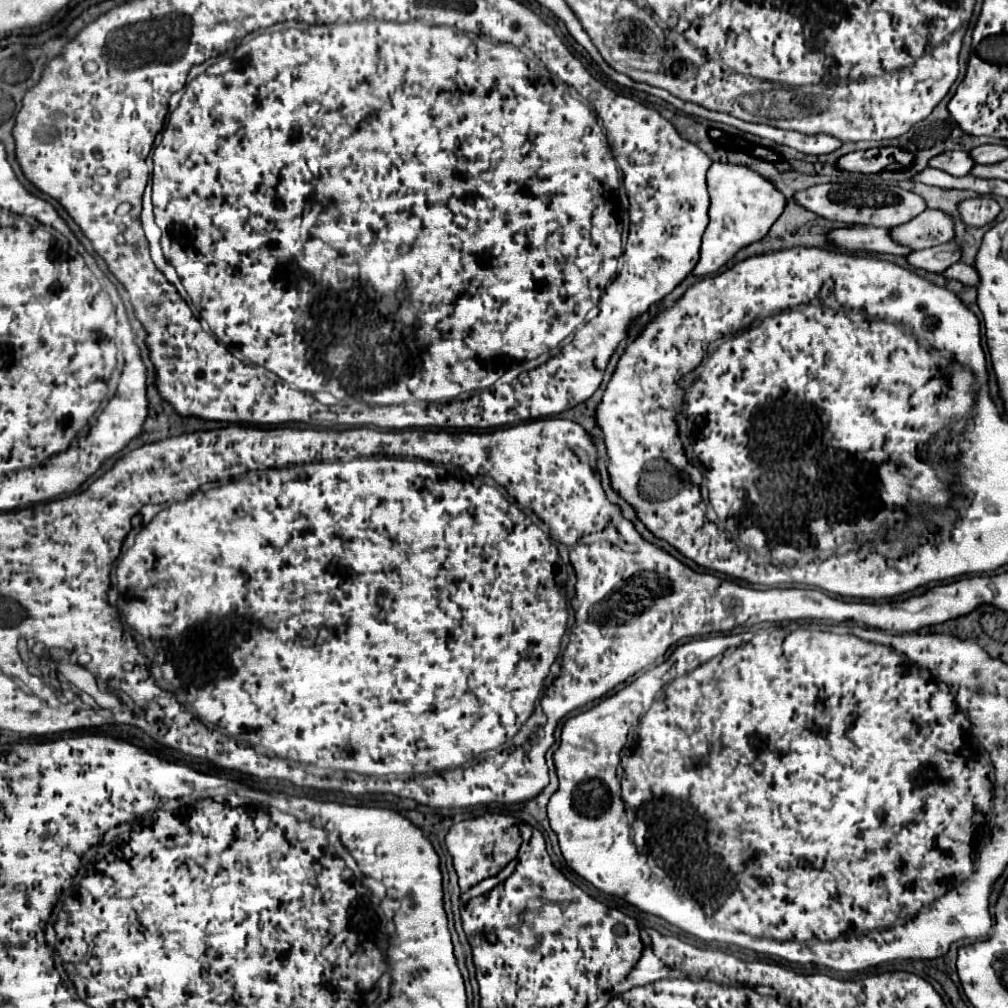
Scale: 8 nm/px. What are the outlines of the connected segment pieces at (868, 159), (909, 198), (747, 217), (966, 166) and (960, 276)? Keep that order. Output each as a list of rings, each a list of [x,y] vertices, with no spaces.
[[[871,148],[865,152],[849,152],[837,160],[843,172],[883,172],[893,168],[907,168],[913,156],[901,148]]]
[[[865,180],[817,184],[793,194],[793,200],[805,210],[833,222],[843,222],[851,226],[857,226],[857,224],[881,226],[881,228],[893,228],[903,222],[909,222],[927,208],[923,198],[919,198],[917,194],[909,190],[903,190],[893,184],[877,184],[877,182],[865,182]]]
[[[713,162],[707,172],[707,186],[711,194],[711,208],[709,208],[711,222],[703,234],[701,258],[697,266],[691,270],[691,274],[695,276],[717,272],[741,248],[761,240],[785,208],[785,196],[777,192],[777,188],[769,180],[761,178],[757,172],[739,164]]]
[[[943,152],[929,160],[929,168],[945,170],[947,174],[953,174],[953,176],[965,176],[971,172],[973,160],[969,158],[967,152]]]
[[[961,262],[949,266],[949,270],[943,270],[941,276],[947,278],[947,280],[949,280],[949,278],[959,280],[959,282],[965,284],[965,286],[977,286],[977,284],[979,284],[979,276],[977,276],[975,268],[973,268],[973,266],[967,266],[967,264],[961,264]]]

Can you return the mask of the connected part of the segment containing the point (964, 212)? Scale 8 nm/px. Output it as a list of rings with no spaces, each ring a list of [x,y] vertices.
[[[979,196],[979,198],[971,198],[971,200],[963,200],[957,204],[959,216],[967,226],[985,226],[989,222],[995,220],[995,216],[999,214],[999,204],[993,198],[987,196]]]

